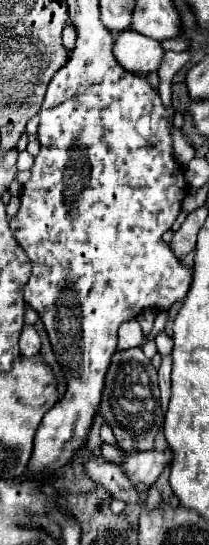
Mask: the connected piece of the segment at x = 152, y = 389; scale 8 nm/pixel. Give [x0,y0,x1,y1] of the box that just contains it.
[99,347,163,451]

